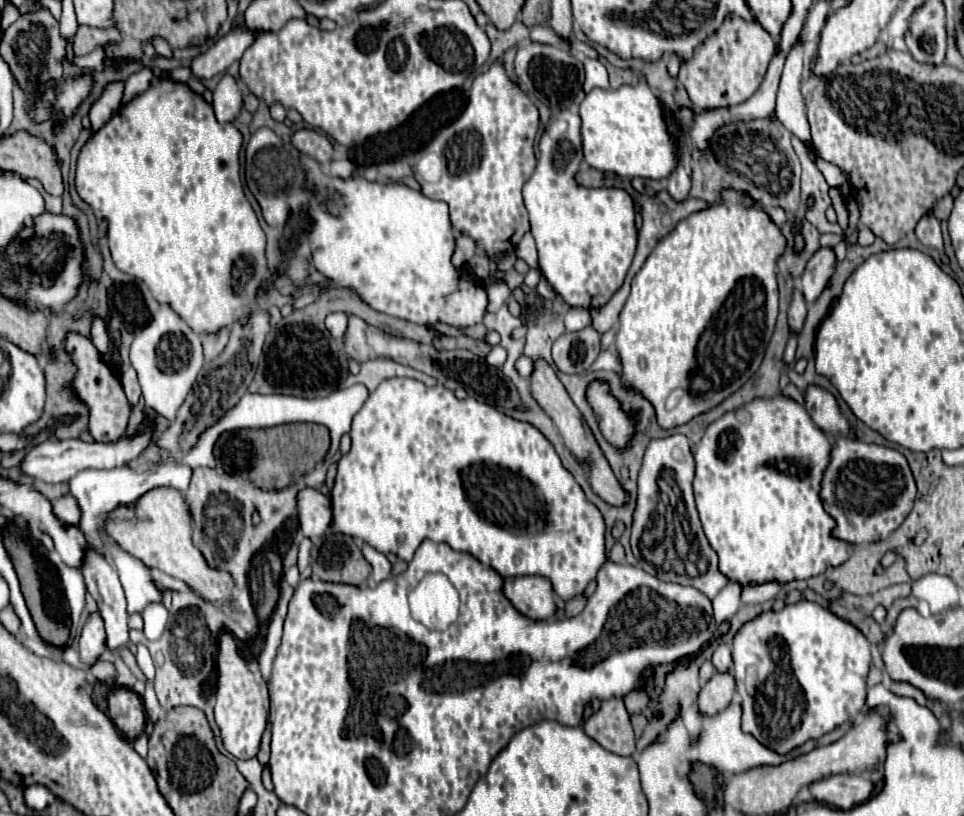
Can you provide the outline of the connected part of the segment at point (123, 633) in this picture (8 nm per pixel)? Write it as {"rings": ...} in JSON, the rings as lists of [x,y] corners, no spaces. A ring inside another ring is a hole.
{"rings":[[[88,551],[84,561],[84,583],[90,595],[98,603],[98,611],[106,623],[106,645],[110,651],[118,651],[128,645],[128,611],[124,589],[118,573],[110,561]]]}

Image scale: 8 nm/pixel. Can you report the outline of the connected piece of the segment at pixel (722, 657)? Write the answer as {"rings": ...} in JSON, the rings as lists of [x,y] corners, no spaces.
{"rings":[[[726,643],[718,645],[718,649],[712,655],[712,663],[718,671],[732,671],[732,655],[730,655],[730,647]]]}

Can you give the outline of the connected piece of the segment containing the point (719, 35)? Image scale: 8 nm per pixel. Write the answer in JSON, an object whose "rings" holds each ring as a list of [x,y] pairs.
{"rings":[[[728,15],[722,27],[696,47],[692,59],[682,61],[678,81],[686,87],[696,111],[744,103],[760,87],[774,55],[774,47],[774,37],[758,21],[746,21],[738,15]]]}

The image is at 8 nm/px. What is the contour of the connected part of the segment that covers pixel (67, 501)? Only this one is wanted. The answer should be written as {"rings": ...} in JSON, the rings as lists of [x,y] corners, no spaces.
{"rings":[[[64,495],[62,499],[58,499],[54,503],[54,513],[64,521],[64,523],[72,523],[78,525],[78,517],[80,517],[80,509],[76,505],[76,499],[70,495]]]}

